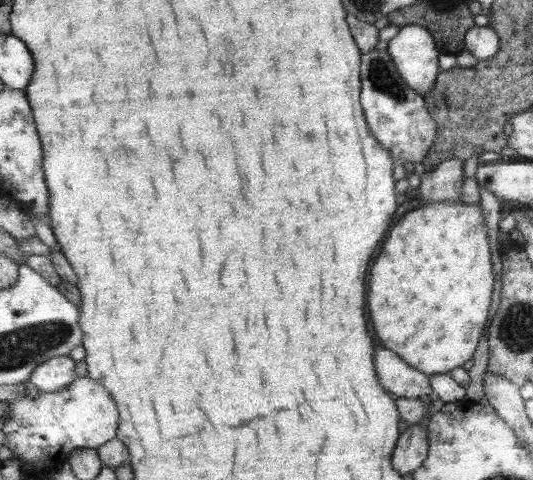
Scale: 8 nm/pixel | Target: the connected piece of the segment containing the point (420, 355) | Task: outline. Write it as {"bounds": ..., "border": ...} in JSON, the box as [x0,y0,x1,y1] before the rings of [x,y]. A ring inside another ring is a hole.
{"bounds":[370,203,492,377],"border":[[[426,203],[424,208],[405,213],[386,236],[374,266],[370,266],[370,324],[378,342],[392,350],[412,368],[427,377],[444,374],[471,360],[492,292],[492,268],[486,244],[484,218],[478,205]]]}

